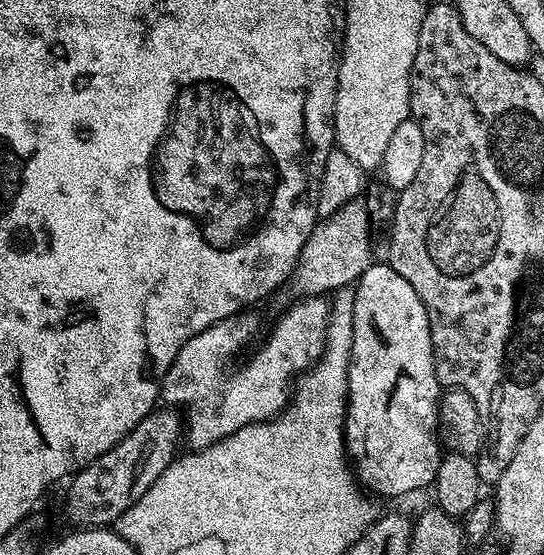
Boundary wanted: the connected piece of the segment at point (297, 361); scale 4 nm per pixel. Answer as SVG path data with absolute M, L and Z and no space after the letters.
M323 296L316 297L305 297L303 299L297 300L295 302L297 305L292 305L280 318L276 321L276 326L268 333L268 338L264 341L264 346L249 359L245 365L236 365L236 361L232 356L251 339L256 333L256 317L252 314L252 311L241 311L230 315L226 319L222 319L218 323L214 323L210 327L206 327L206 331L198 331L198 335L194 335L188 340L182 347L182 351L178 351L178 355L174 359L174 363L170 363L170 367L166 371L166 375L162 379L162 384L160 387L160 395L163 404L168 407L181 407L180 405L185 405L188 408L188 417L186 413L186 441L188 439L189 443L192 445L193 450L205 449L210 447L214 443L218 443L222 439L226 439L230 435L234 435L234 431L238 431L242 427L247 425L253 425L255 421L271 421L279 417L281 411L288 406L288 402L291 401L294 392L294 382L303 374L305 371L312 368L316 361L324 353L324 340L326 339L326 331L328 330L328 310L330 308L329 302L325 300Z

